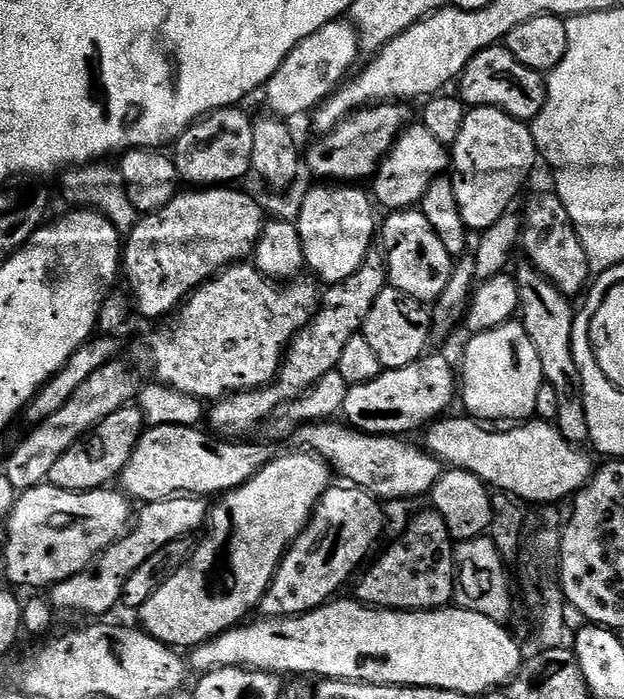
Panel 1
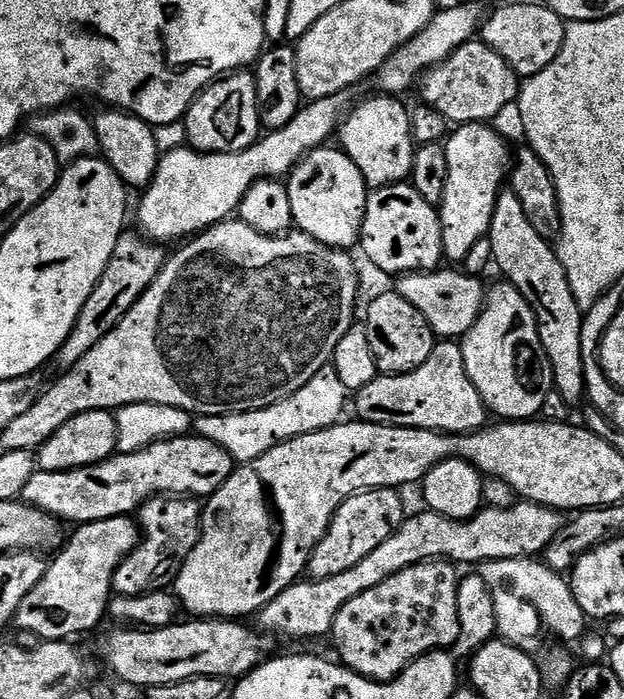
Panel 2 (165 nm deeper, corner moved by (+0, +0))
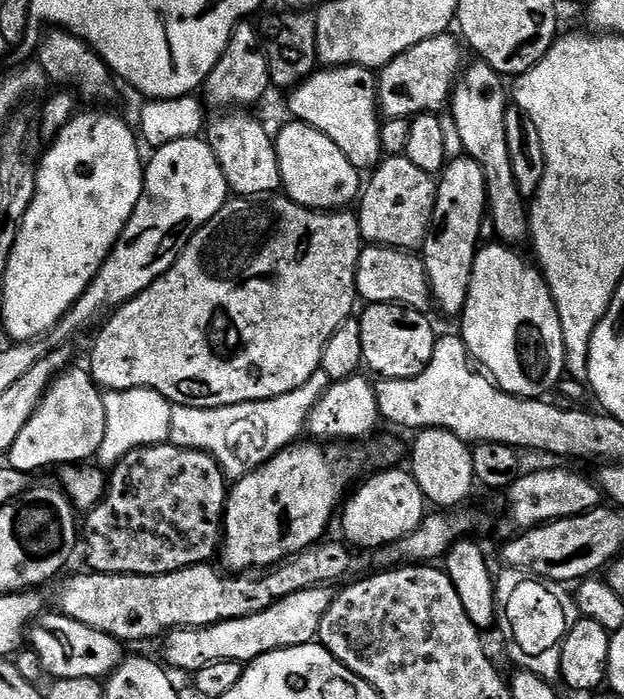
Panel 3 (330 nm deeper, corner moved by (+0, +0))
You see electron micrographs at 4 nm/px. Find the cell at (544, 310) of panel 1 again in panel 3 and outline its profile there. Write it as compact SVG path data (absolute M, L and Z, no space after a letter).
M473 59L473 64L463 69L452 85L450 113L458 128L464 147L463 155L482 166L484 185L488 195L487 211L494 222L496 236L509 246L520 246L530 236L528 227L529 209L514 182L514 170L510 167L510 150L506 147L506 110L510 96L504 92L505 81L486 61Z

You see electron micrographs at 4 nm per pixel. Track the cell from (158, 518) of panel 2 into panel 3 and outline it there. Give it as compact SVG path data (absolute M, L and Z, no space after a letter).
M167 442L162 444L147 444L145 448L136 448L126 458L117 462L116 467L111 469L108 476L108 491L104 499L98 501L94 507L87 509L85 518L82 520L82 548L88 551L87 567L93 572L114 572L117 576L157 576L183 568L193 568L196 564L211 561L212 555L217 555L222 544L222 525L224 523L224 506L228 502L230 491L229 481L224 478L224 471L218 466L218 462L210 454L179 448Z

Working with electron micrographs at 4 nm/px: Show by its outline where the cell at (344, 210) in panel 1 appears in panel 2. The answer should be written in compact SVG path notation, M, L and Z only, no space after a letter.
M336 146L315 148L309 156L305 156L292 169L286 183L290 194L292 222L299 231L305 232L306 235L314 238L320 244L325 244L327 248L352 250L359 245L360 231L366 214L366 202L370 195L370 189L362 178L362 170L358 170L358 166L354 166L352 159L343 150Z

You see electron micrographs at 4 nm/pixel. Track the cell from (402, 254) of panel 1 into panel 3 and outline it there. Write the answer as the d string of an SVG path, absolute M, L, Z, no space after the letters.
M389 155L367 177L359 197L358 219L361 237L369 245L401 250L416 250L428 237L432 211L436 205L437 181L433 173L418 170L405 155Z

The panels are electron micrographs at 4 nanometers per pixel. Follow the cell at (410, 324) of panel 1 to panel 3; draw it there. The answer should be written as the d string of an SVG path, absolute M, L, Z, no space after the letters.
M368 304L365 309L365 312L359 313L358 316L362 330L363 367L369 368L369 373L377 372L377 377L385 380L408 380L422 374L434 354L438 339L438 332L432 329L431 322L424 317L425 313L414 308L405 308L403 304Z

